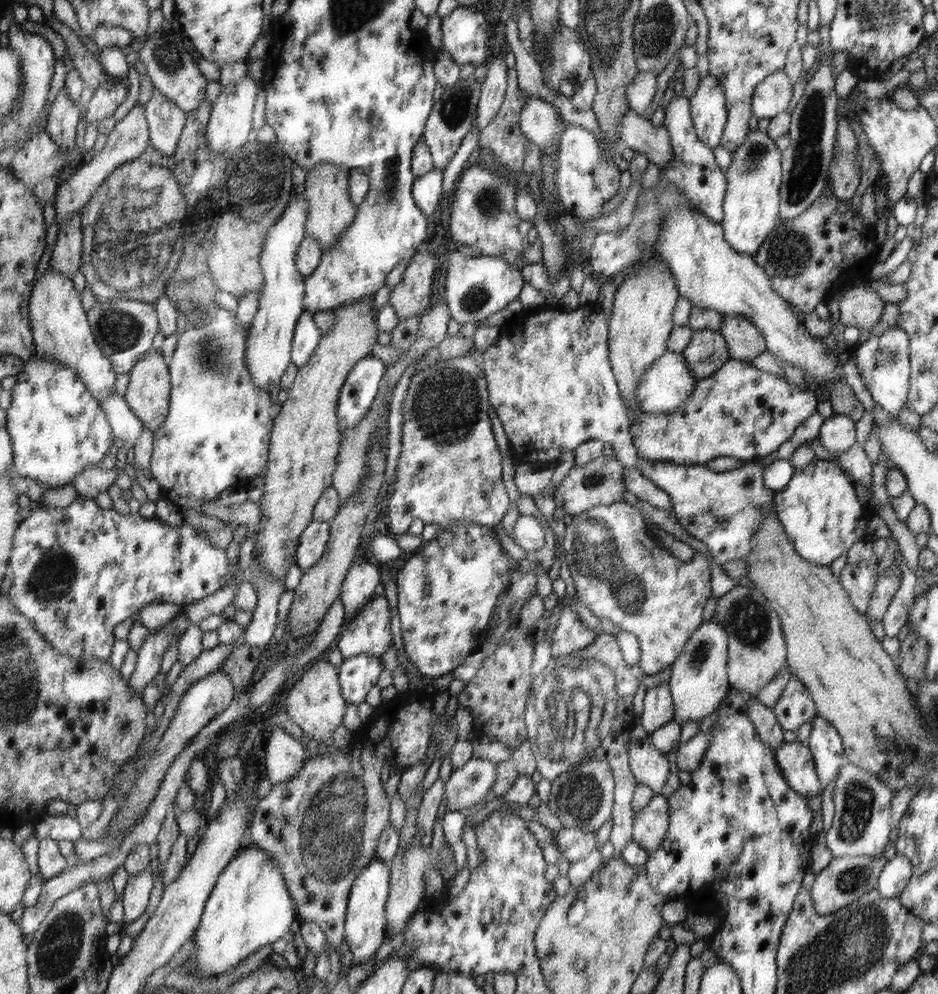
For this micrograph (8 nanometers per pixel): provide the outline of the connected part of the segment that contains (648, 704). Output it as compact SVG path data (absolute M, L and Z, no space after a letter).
M661 677L660 679L662 681L648 688L644 696L644 709L640 724L648 734L664 727L674 718L673 696L669 689L669 683Z

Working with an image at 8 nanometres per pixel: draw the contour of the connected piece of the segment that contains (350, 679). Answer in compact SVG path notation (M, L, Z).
M356 655L345 658L340 664L341 692L353 704L364 702L368 690L376 686L383 672L382 660L378 656Z

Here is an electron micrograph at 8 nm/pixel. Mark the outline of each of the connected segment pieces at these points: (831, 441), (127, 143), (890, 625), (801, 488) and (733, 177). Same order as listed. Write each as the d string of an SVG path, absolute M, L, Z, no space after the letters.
M834 414L822 424L818 439L831 454L852 449L857 443L856 421L846 414Z
M137 102L127 115L118 121L113 130L109 132L105 145L91 158L85 158L79 170L76 170L65 182L58 185L53 200L58 230L60 230L64 223L70 222L74 214L78 214L78 211L82 210L86 203L93 199L98 187L109 178L109 175L114 172L114 168L117 169L124 163L141 159L144 150L150 144L149 136L149 121L148 115L145 112L145 106Z
M910 569L906 570L904 578L902 577L902 581L900 581L900 587L881 620L886 636L890 636L890 638L896 636L900 632L900 628L907 624L912 602L916 600L917 596L914 591L916 582L918 582L916 575L912 571L910 572Z
M814 460L801 472L794 472L794 476L786 486L777 491L774 498L775 514L784 525L785 532L792 540L796 550L813 565L830 565L836 558L848 552L854 544L868 539L867 525L869 517L864 512L862 502L856 498L856 490L850 482L848 474L830 460Z
M758 128L750 131L744 143L732 152L732 164L725 170L729 188L725 195L725 216L720 224L725 229L725 239L736 252L757 256L762 243L780 224L778 194L781 194L782 153L775 140Z

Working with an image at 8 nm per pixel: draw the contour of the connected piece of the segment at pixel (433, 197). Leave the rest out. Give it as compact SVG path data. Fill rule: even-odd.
M432 169L425 175L417 176L413 184L413 198L426 217L432 216L442 199L443 171Z

